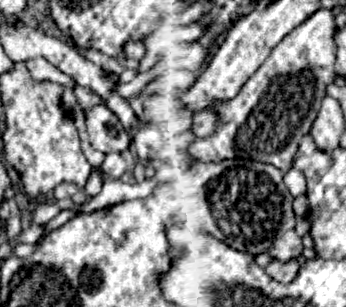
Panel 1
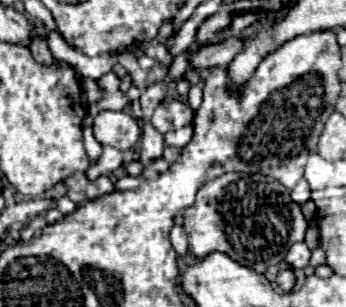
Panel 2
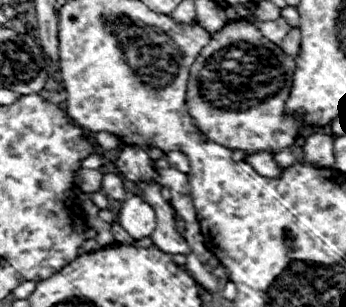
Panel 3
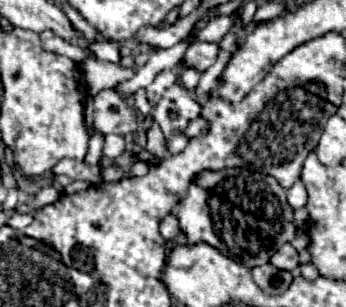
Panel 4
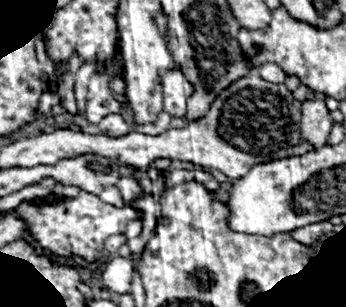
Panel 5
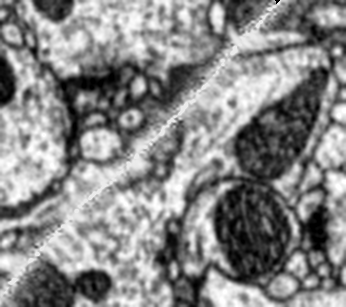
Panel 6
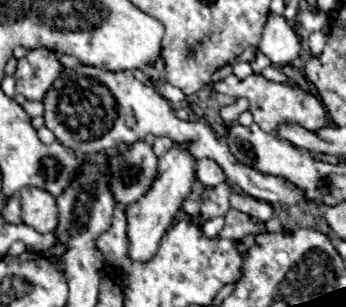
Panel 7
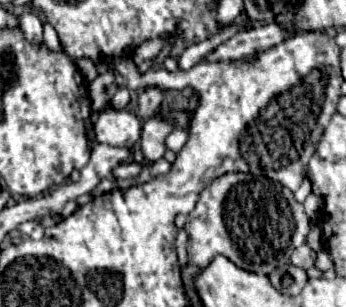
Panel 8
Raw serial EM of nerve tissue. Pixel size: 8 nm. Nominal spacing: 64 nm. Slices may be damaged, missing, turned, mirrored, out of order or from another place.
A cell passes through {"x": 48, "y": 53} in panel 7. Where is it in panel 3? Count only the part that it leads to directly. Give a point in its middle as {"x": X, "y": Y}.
{"x": 276, "y": 30}

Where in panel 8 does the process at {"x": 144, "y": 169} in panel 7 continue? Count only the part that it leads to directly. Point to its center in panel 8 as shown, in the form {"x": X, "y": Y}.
{"x": 177, "y": 140}

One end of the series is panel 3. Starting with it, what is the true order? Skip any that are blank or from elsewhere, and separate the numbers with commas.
3, 6, 8, 2, 4, 1, 5, 7

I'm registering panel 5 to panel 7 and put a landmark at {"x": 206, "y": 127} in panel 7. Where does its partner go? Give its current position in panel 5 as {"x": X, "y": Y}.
{"x": 139, "y": 165}

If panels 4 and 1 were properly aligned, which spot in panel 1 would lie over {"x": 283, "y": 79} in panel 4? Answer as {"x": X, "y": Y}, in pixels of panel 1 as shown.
{"x": 275, "y": 68}

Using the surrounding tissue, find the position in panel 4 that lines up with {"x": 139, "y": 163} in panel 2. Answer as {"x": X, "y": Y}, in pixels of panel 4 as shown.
{"x": 139, "y": 153}

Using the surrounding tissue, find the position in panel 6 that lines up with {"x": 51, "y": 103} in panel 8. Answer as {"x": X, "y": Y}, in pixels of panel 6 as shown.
{"x": 33, "y": 117}

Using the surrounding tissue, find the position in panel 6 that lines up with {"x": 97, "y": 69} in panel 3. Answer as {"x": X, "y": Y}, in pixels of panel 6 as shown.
{"x": 258, "y": 89}

